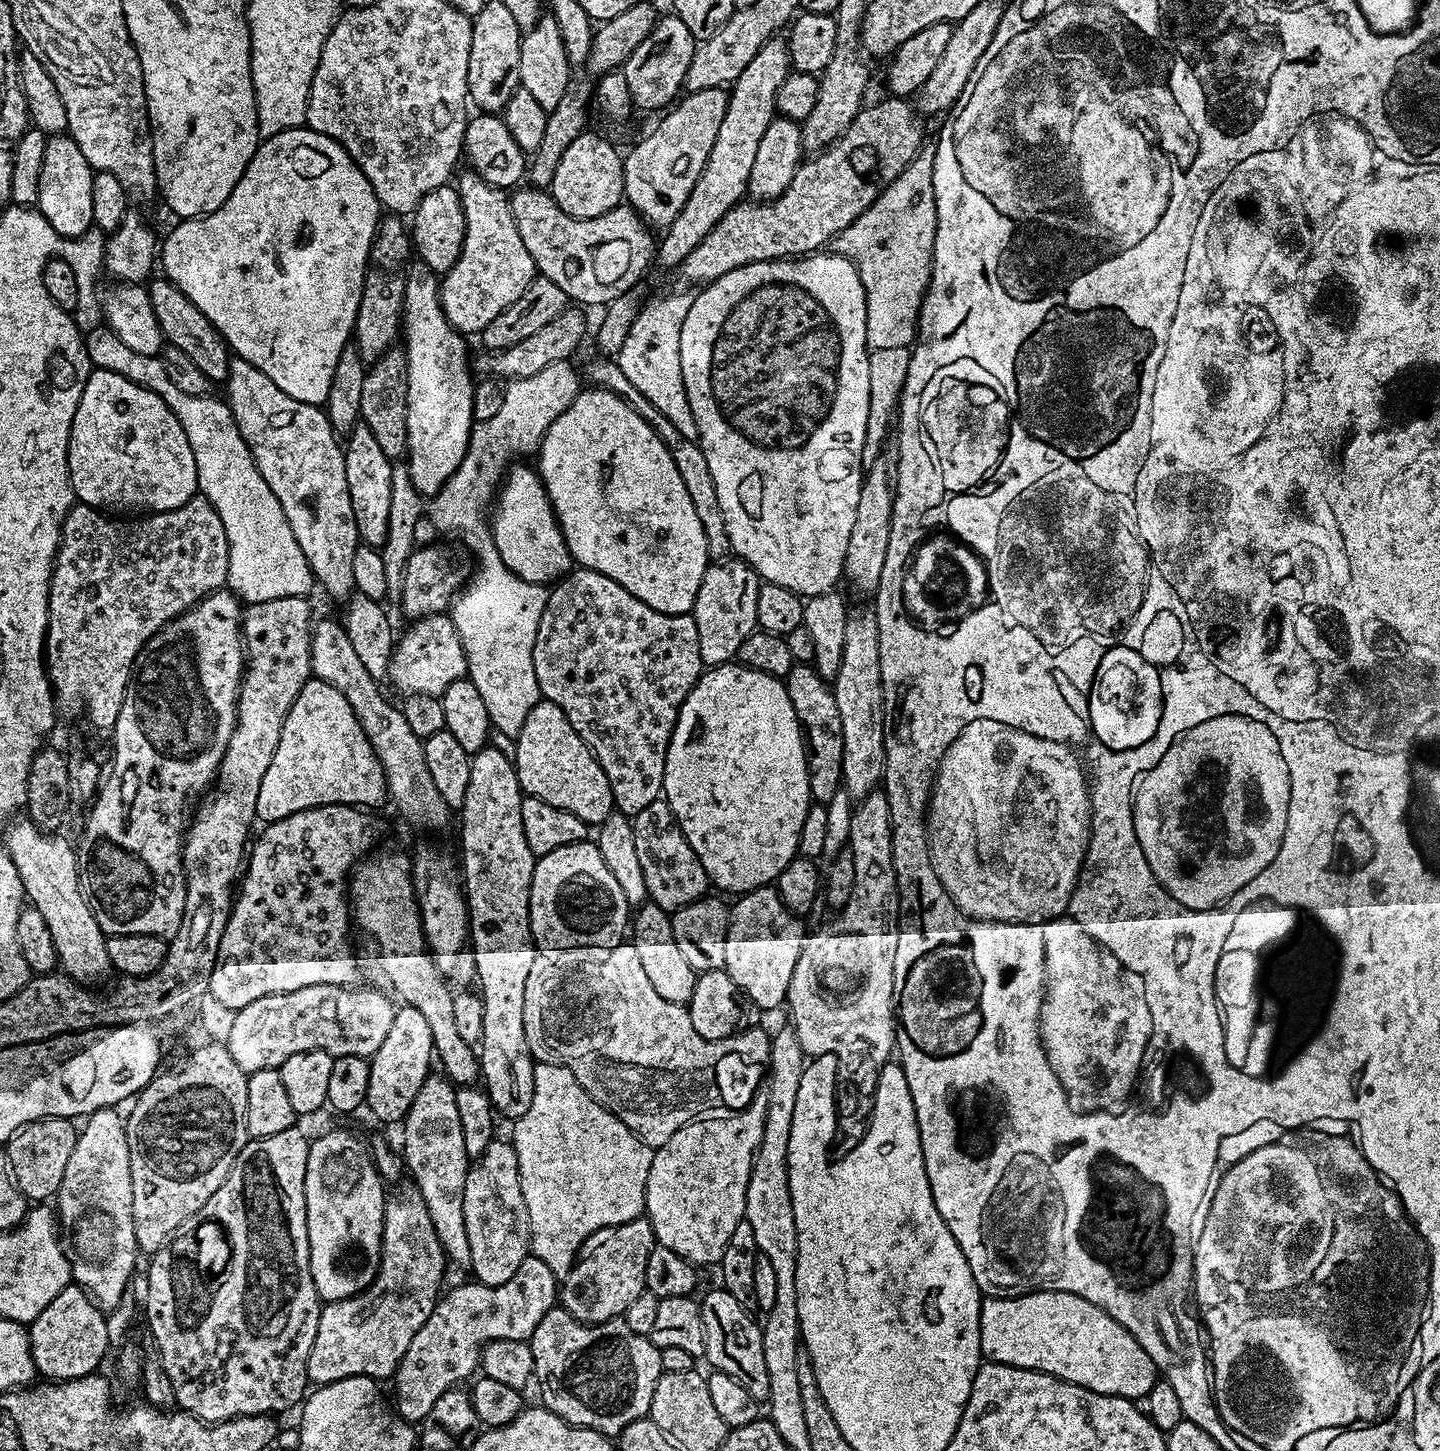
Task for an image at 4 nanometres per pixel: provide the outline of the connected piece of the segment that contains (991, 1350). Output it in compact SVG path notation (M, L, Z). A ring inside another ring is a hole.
M1031 1292L1029 1296L985 1299L980 1306L980 1351L994 1364L1009 1364L1019 1368L1029 1368L1035 1372L1045 1372L1051 1376L1062 1378L1071 1384L1094 1390L1098 1394L1121 1396L1131 1401L1134 1401L1139 1396L1148 1394L1148 1391L1155 1386L1158 1379L1156 1363L1148 1357L1146 1350L1142 1350L1140 1343L1118 1321L1110 1318L1110 1314L1106 1314L1101 1308L1094 1306L1094 1302L1086 1302L1086 1298L1082 1298L1073 1292Z

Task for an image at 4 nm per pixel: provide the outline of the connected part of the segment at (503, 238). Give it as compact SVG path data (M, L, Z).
M465 171L465 176L458 183L460 201L466 220L464 241L462 242L462 254L458 254L458 262L450 271L443 273L438 284L440 306L444 311L444 317L450 322L450 326L461 334L479 334L484 331L506 306L518 302L522 294L526 294L526 275L524 276L524 264L528 251L522 246L522 234L518 234L518 226L512 217L512 206L509 197L501 189L490 186L477 176L475 172Z

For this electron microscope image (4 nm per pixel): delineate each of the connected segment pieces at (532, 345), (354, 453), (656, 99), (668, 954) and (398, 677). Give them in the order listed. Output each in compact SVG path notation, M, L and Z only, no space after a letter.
M576 306L566 307L562 314L558 314L558 318L554 318L554 322L549 322L547 326L542 326L542 330L530 334L530 338L518 342L518 346L510 346L501 352L485 351L484 356L477 360L475 357L475 371L488 378L496 377L504 382L511 382L518 378L530 378L530 374L538 374L538 370L546 370L546 366L554 366L554 362L571 361L576 347L584 340L584 331L588 328L583 314L579 311L583 312Z
M357 422L351 432L347 433L343 449L346 486L350 490L350 506L354 506L354 522L358 526L358 534L367 547L383 549L390 526L390 494L394 464L393 461L388 461L380 440L381 437L372 431L371 423Z
M661 15L650 34L638 44L638 50L634 50L624 63L622 70L626 74L626 86L630 86L632 102L637 109L659 113L667 109L684 88L686 70L690 70L690 58L694 58L698 40L692 35L689 21L683 15L672 15L676 16Z
M645 902L635 909L630 920L630 942L638 950L638 959L646 969L646 978L650 978L654 990L666 1002L687 1005L694 994L698 973L686 962L685 956L678 951L678 942L672 937L672 918L667 911L651 902Z
M451 615L427 616L415 621L411 627L393 647L390 684L398 691L405 692L408 698L418 695L439 698L450 686L450 682L465 679L468 663L464 660L464 647Z

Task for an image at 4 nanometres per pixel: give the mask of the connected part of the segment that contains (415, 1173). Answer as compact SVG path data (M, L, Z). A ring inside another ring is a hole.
M440 1074L429 1075L428 1081L418 1090L418 1098L404 1115L402 1129L404 1128L404 1152L402 1151L402 1164L412 1175L415 1191L424 1199L426 1210L430 1214L430 1222L434 1222L434 1234L438 1234L438 1242L444 1247L444 1255L464 1270L471 1269L470 1242L466 1239L466 1218L462 1218L462 1190L466 1184L466 1174L470 1161L466 1154L466 1145L462 1139L462 1122L458 1118L458 1102L456 1101L456 1088L451 1080Z

